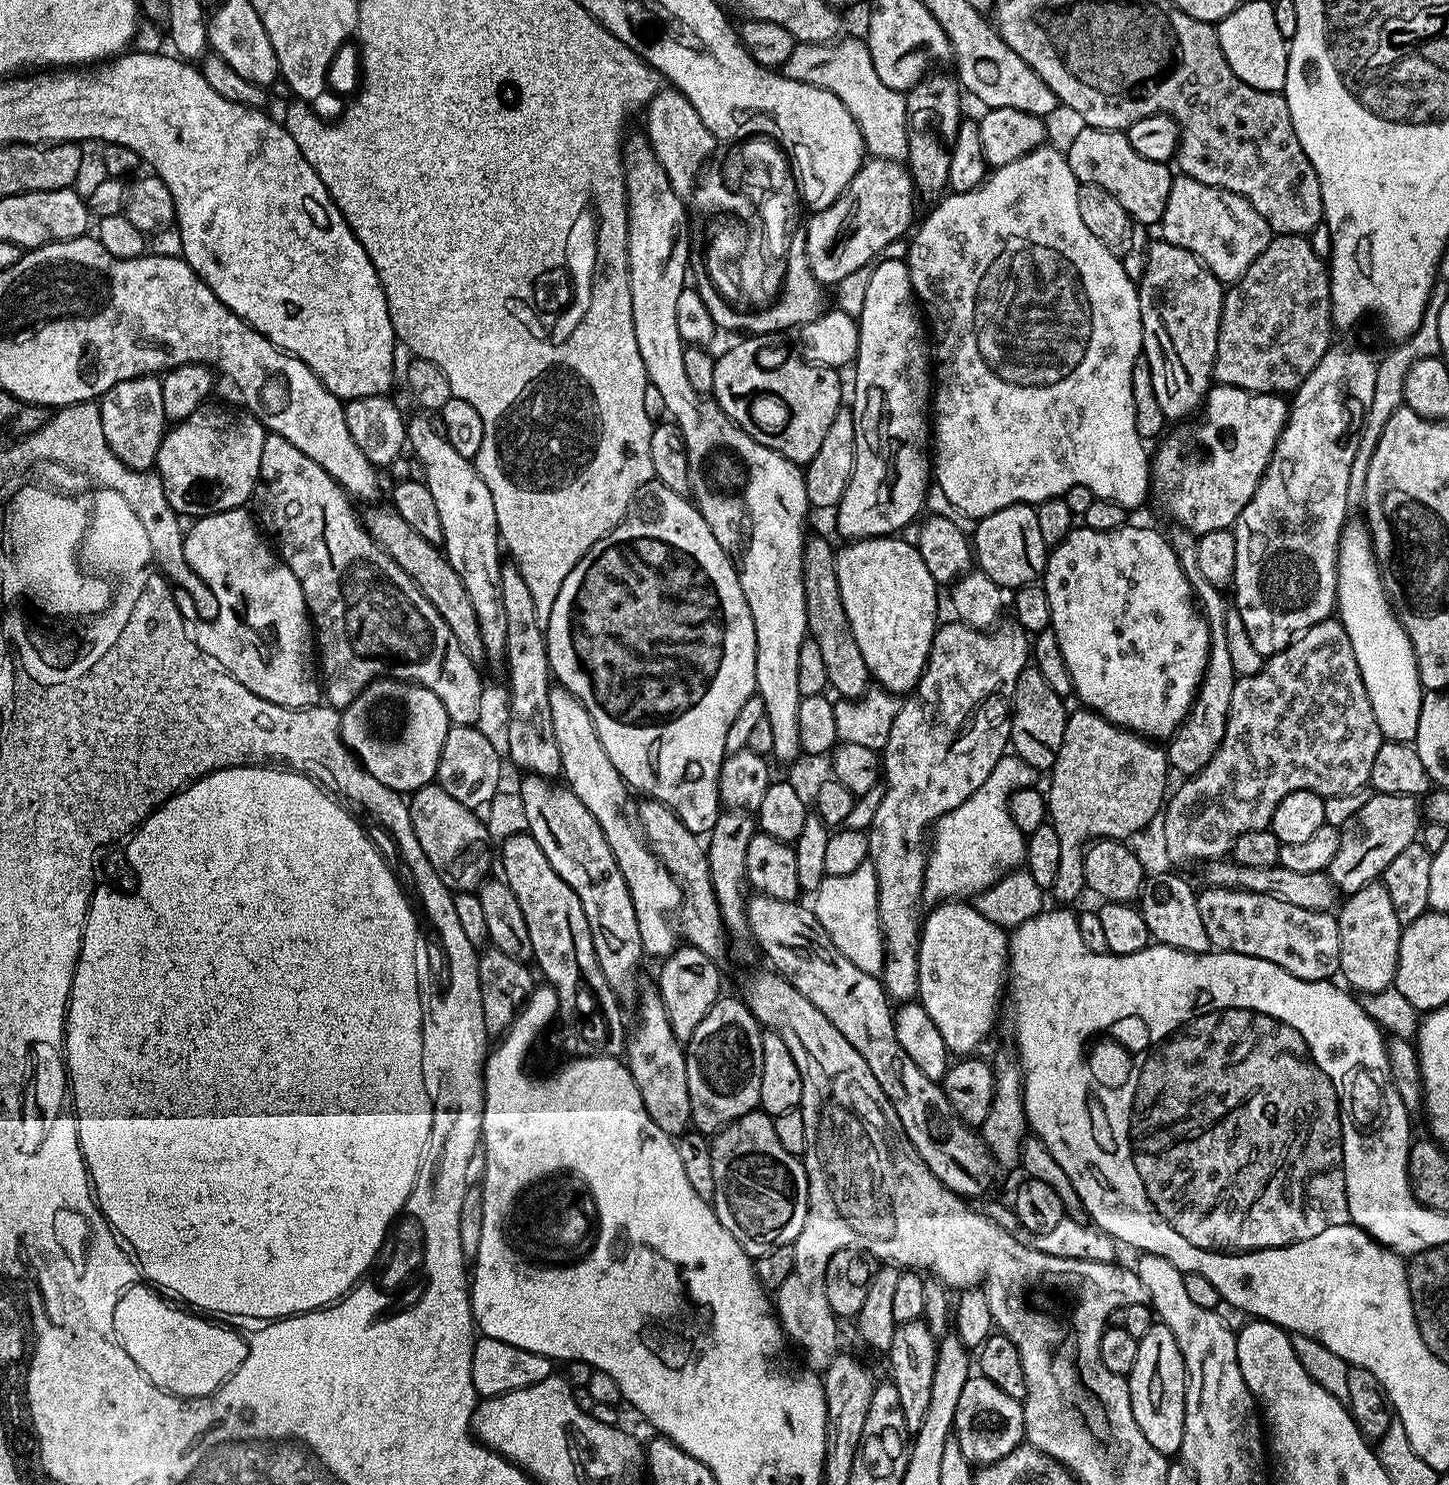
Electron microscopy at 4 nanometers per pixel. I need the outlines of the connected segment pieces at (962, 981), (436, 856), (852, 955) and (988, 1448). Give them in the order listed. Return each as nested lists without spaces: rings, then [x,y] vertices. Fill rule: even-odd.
[[[959,899],[940,902],[932,913],[925,915],[920,930],[918,950],[918,1002],[930,1014],[942,1042],[946,1042],[949,1053],[972,1054],[987,1038],[996,1024],[996,1011],[1000,1008],[1000,995],[1006,992],[1008,974],[1009,933],[989,918],[983,917],[971,903]]]
[[[436,782],[417,788],[408,800],[410,822],[414,822],[414,834],[418,834],[418,846],[426,850],[430,866],[438,870],[438,878],[453,893],[476,892],[489,879],[488,867],[494,864],[494,844],[487,826],[475,811],[452,798]],[[493,847],[493,848],[492,848]]]
[[[865,862],[854,870],[854,874],[841,876],[825,876],[814,893],[814,911],[818,922],[830,934],[834,946],[858,970],[866,970],[866,974],[880,976],[884,971],[884,936],[880,932],[880,915],[878,914],[878,882],[871,863]]]
[[[973,1374],[968,1377],[966,1386],[962,1386],[952,1426],[958,1446],[969,1464],[993,1464],[1006,1458],[1006,1454],[1010,1454],[1010,1450],[1014,1450],[1025,1439],[1024,1405],[1021,1401],[1010,1398],[1010,1394],[998,1390],[994,1382],[982,1375]]]

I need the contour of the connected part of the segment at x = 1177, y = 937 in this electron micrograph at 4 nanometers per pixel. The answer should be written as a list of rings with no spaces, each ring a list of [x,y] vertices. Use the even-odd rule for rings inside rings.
[[[1156,872],[1153,876],[1151,873],[1140,891],[1138,907],[1142,918],[1146,918],[1149,937],[1157,945],[1197,954],[1212,948],[1210,934],[1206,934],[1202,913],[1198,911],[1197,889],[1192,889],[1182,877],[1172,872]]]

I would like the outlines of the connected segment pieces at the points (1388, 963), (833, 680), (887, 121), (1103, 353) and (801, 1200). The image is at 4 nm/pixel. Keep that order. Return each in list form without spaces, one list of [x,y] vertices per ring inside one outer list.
[[[1382,882],[1367,884],[1345,900],[1348,901],[1339,905],[1336,916],[1340,943],[1339,975],[1344,976],[1343,983],[1360,994],[1393,987],[1395,971],[1398,970],[1402,925],[1398,922],[1398,914],[1394,914],[1394,906],[1390,903],[1390,894],[1386,894],[1386,886]]]
[[[820,536],[807,537],[802,554],[802,578],[806,590],[806,622],[810,639],[818,642],[818,650],[822,654],[822,662],[826,665],[826,678],[831,691],[836,691],[837,697],[856,700],[870,687],[870,677],[866,658],[862,658],[862,650],[858,650],[858,642],[854,642],[854,630],[850,630],[850,618],[846,618],[846,606],[842,606],[842,590],[838,590],[836,554],[837,549],[832,548],[830,541],[823,540]]]
[[[846,36],[826,44],[797,43],[783,64],[782,74],[791,80],[828,88],[830,94],[837,96],[842,106],[850,110],[869,157],[903,161],[908,154],[908,143],[904,141],[905,93],[895,92],[886,86],[886,82],[882,82],[882,78],[878,78],[870,50],[863,39]]]
[[[1039,146],[1033,149],[1032,152],[1027,152],[1025,156],[1018,158],[1014,162],[1006,162],[1006,166],[992,168],[991,171],[985,175],[984,181],[974,190],[952,192],[951,194],[945,195],[943,199],[933,207],[937,208],[921,222],[920,229],[918,229],[918,224],[918,227],[915,229],[915,232],[917,231],[916,237],[910,240],[908,244],[906,263],[910,270],[910,282],[912,283],[912,290],[916,293],[916,299],[922,309],[922,316],[926,321],[927,331],[930,333],[930,356],[934,361],[934,391],[930,397],[930,432],[934,437],[934,482],[938,486],[942,486],[943,493],[950,498],[950,502],[952,502],[958,510],[975,518],[989,516],[998,510],[1002,510],[1006,506],[1014,506],[1015,504],[1030,504],[1035,506],[1041,504],[1044,500],[1055,500],[1063,497],[1064,492],[1070,490],[1072,484],[1086,486],[1086,490],[1090,490],[1095,499],[1118,502],[1118,506],[1129,510],[1135,510],[1144,499],[1149,499],[1150,496],[1150,452],[1149,449],[1148,452],[1144,449],[1147,448],[1146,442],[1138,434],[1138,426],[1134,426],[1134,394],[1132,393],[1134,362],[1141,359],[1144,346],[1144,331],[1142,330],[1138,284],[1137,281],[1132,280],[1126,274],[1121,257],[1115,256],[1106,245],[1102,242],[1098,242],[1098,238],[1094,238],[1094,234],[1090,234],[1088,227],[1083,224],[1082,214],[1078,211],[1078,190],[1080,189],[1081,183],[1074,178],[1074,170],[1070,170],[1067,155],[1065,155],[1061,149],[1059,152],[1056,148],[1048,147],[1049,146]]]
[[[757,1110],[730,1122],[721,1132],[711,1137],[714,1158],[714,1194],[710,1201],[718,1214],[718,1222],[734,1234],[734,1238],[755,1258],[783,1244],[795,1244],[808,1213],[808,1170],[805,1161],[790,1154],[774,1134],[774,1119]]]

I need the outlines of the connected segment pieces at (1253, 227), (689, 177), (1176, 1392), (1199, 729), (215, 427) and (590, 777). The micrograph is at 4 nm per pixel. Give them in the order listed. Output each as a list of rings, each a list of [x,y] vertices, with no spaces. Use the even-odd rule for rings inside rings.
[[[1183,174],[1172,181],[1158,231],[1166,242],[1190,250],[1190,254],[1199,258],[1225,286],[1235,284],[1246,274],[1250,262],[1266,250],[1274,235],[1266,218],[1262,218],[1246,198],[1211,188]]]
[[[671,86],[661,87],[655,96],[647,101],[648,128],[646,135],[654,154],[672,189],[680,197],[687,197],[696,186],[696,178],[706,161],[717,151],[718,141],[706,130],[698,110],[690,106],[688,99]]]
[[[1153,1323],[1151,1330],[1138,1340],[1138,1358],[1126,1377],[1130,1390],[1130,1406],[1134,1410],[1134,1422],[1146,1437],[1146,1442],[1169,1458],[1175,1457],[1182,1446],[1184,1425],[1184,1359],[1174,1342],[1174,1334],[1165,1324]]]
[[[1179,526],[1173,527],[1173,529],[1173,532],[1167,533],[1168,541],[1190,582],[1193,596],[1202,605],[1204,619],[1208,622],[1208,633],[1212,636],[1204,680],[1196,692],[1196,701],[1192,703],[1188,717],[1180,723],[1180,729],[1170,737],[1166,744],[1171,771],[1173,773],[1181,772],[1181,777],[1187,778],[1202,771],[1210,762],[1210,758],[1214,758],[1214,754],[1226,734],[1226,722],[1230,714],[1230,697],[1234,694],[1234,686],[1238,677],[1234,666],[1230,663],[1230,653],[1226,646],[1224,616],[1230,610],[1227,605],[1224,605],[1225,593],[1219,588],[1210,586],[1210,582],[1206,582],[1206,577],[1198,570],[1198,537],[1196,533]]]
[[[205,403],[204,407],[194,410],[190,418],[173,423],[165,431],[162,446],[158,450],[154,468],[164,484],[167,507],[173,513],[181,512],[181,514],[176,513],[181,517],[199,518],[245,507],[251,501],[260,477],[265,427],[258,417],[247,410],[235,412],[232,408],[219,408],[212,403]]]
[[[554,686],[550,690],[550,718],[554,721],[554,738],[558,738],[558,754],[560,755],[560,771],[567,787],[572,789],[594,814],[598,826],[602,826],[602,834],[606,834],[606,842],[610,842],[610,850],[614,854],[614,862],[618,862],[618,870],[622,870],[622,878],[626,878],[626,886],[630,890],[630,898],[634,902],[634,914],[638,914],[638,934],[642,934],[642,946],[649,957],[660,956],[666,958],[671,952],[676,951],[678,947],[678,932],[674,927],[674,920],[668,915],[675,913],[679,909],[682,899],[682,893],[679,884],[676,883],[676,877],[666,870],[666,866],[652,853],[648,846],[648,841],[644,838],[644,833],[638,823],[637,817],[628,809],[628,796],[630,789],[625,784],[624,779],[614,770],[614,762],[610,762],[610,754],[602,746],[598,738],[598,730],[582,702],[570,694],[570,690]]]

